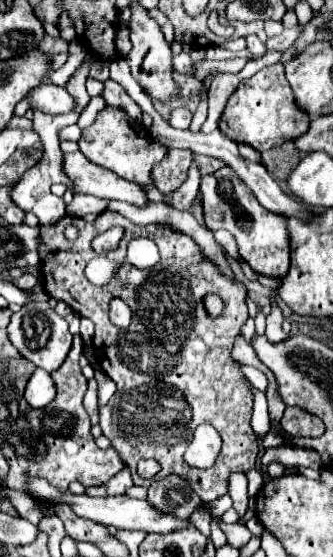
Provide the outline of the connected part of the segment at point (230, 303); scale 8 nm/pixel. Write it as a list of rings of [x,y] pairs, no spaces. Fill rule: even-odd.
[[[63,215],[57,223],[53,225],[39,225],[39,255],[43,261],[43,287],[49,293],[49,297],[55,297],[59,301],[65,301],[75,313],[81,317],[89,317],[95,323],[95,337],[93,337],[93,347],[95,347],[95,357],[103,371],[115,381],[117,391],[109,399],[105,407],[99,409],[99,425],[103,429],[103,435],[109,437],[111,445],[119,451],[121,459],[129,465],[133,473],[135,485],[143,485],[143,477],[137,475],[137,463],[143,459],[147,453],[167,453],[167,467],[163,471],[177,473],[189,479],[191,487],[195,493],[203,499],[203,503],[209,503],[221,495],[227,495],[227,479],[231,473],[249,473],[255,467],[255,457],[257,457],[257,437],[251,429],[251,391],[245,385],[243,373],[237,369],[235,361],[231,359],[231,347],[235,335],[241,331],[241,325],[245,323],[247,315],[247,305],[245,305],[245,285],[243,283],[233,283],[225,275],[221,275],[201,253],[199,245],[187,237],[179,235],[167,225],[145,225],[145,227],[135,227],[135,225],[125,225],[125,237],[121,239],[119,247],[113,251],[111,259],[119,263],[119,269],[113,277],[111,283],[97,287],[89,283],[85,277],[85,267],[93,259],[91,251],[91,239],[99,233],[99,223],[87,223],[81,217],[71,217]],[[65,225],[77,225],[79,227],[79,239],[69,243],[63,237]],[[135,237],[149,237],[157,243],[161,261],[151,267],[151,269],[137,269],[129,263],[125,263],[125,253],[127,253],[127,243]],[[207,293],[215,293],[223,299],[225,309],[219,317],[209,317],[205,307],[203,307],[203,297]],[[113,297],[121,297],[133,311],[133,321],[127,329],[119,329],[111,323],[109,319],[109,301]],[[209,423],[213,425],[221,439],[223,447],[221,453],[215,461],[213,467],[209,469],[195,469],[189,467],[183,461],[183,453],[193,437],[193,431],[197,425]]]

